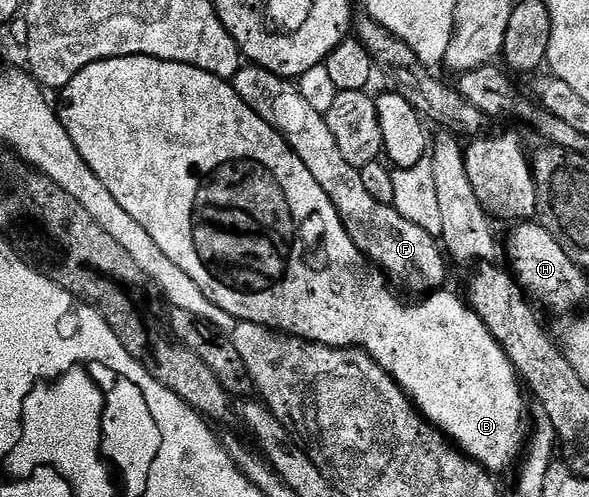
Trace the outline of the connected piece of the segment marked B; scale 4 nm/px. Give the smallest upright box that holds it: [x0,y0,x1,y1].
[58,56,526,476]

